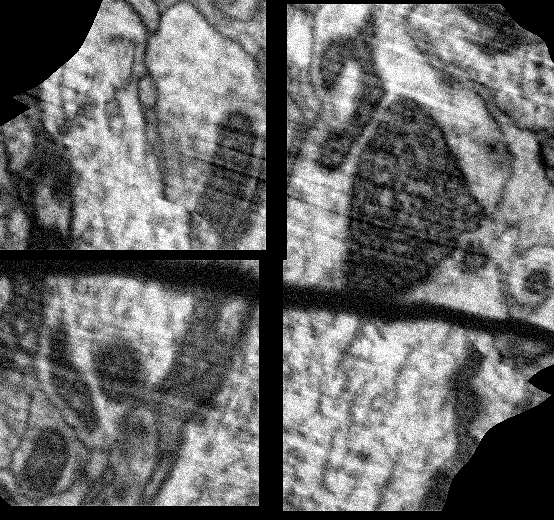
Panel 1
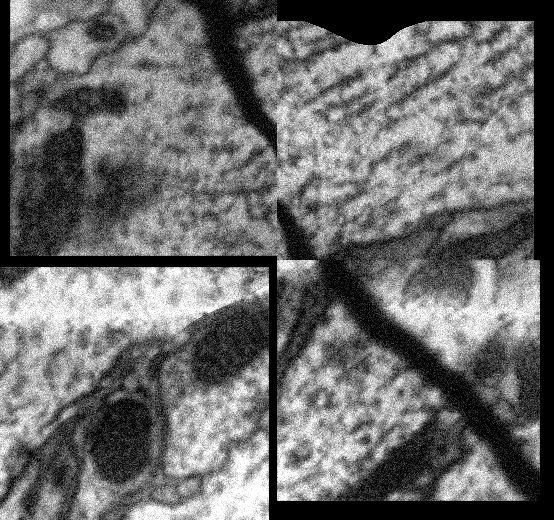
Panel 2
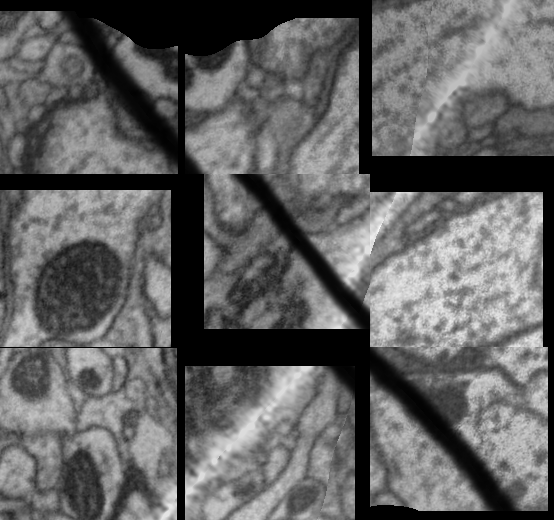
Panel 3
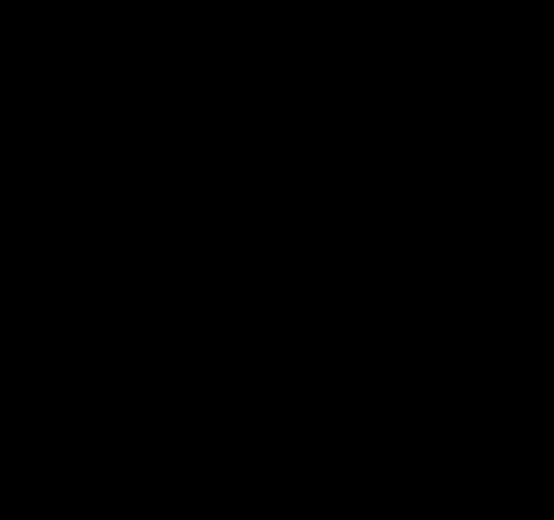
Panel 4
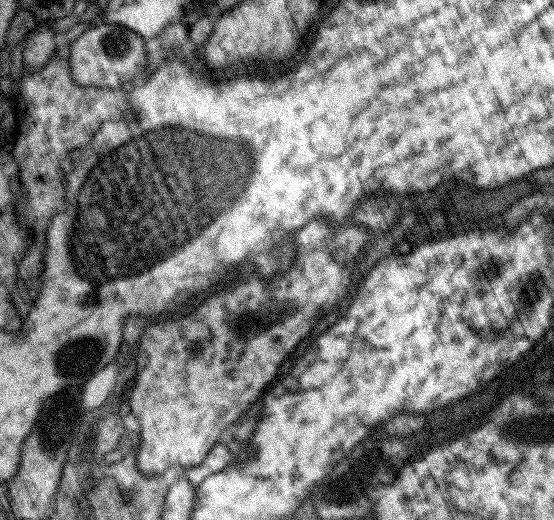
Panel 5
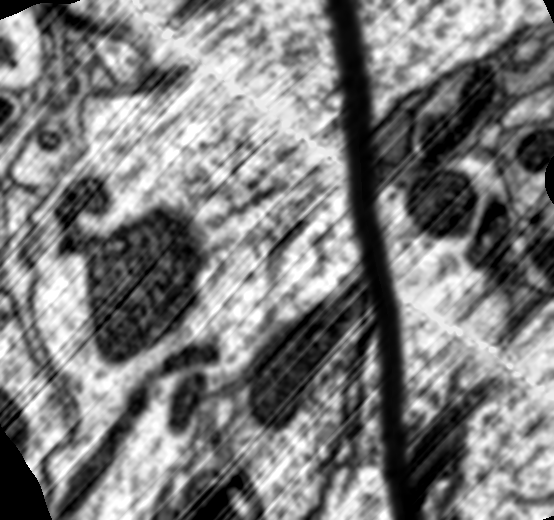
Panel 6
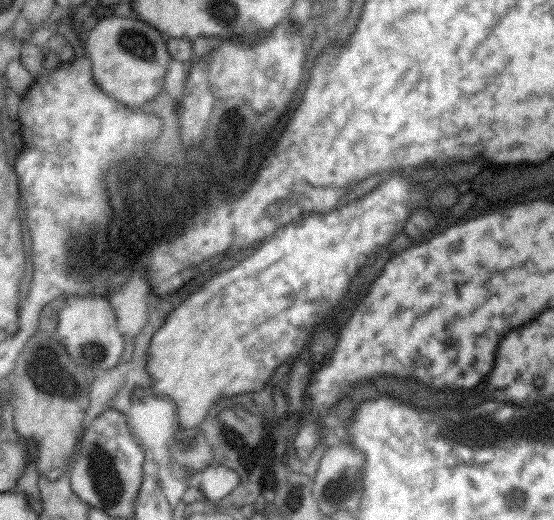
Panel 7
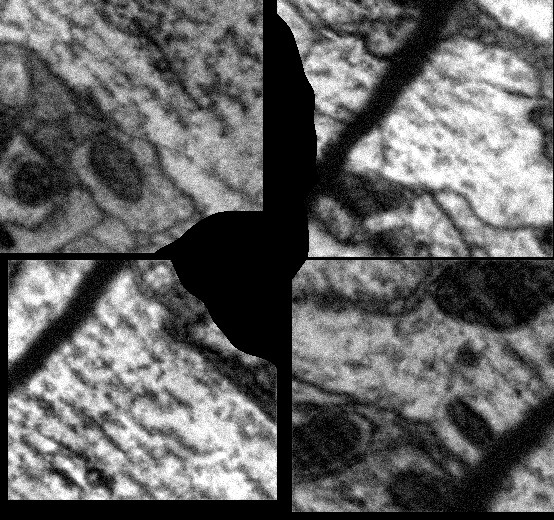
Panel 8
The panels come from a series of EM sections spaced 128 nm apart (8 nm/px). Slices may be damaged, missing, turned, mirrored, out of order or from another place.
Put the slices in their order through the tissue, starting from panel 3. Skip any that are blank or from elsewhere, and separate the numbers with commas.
3, 7, 5, 1, 6, 2, 8

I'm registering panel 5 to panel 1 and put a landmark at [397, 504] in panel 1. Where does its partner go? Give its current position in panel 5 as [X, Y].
[404, 9]

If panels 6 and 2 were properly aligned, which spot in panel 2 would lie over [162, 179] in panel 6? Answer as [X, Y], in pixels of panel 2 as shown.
[188, 117]

